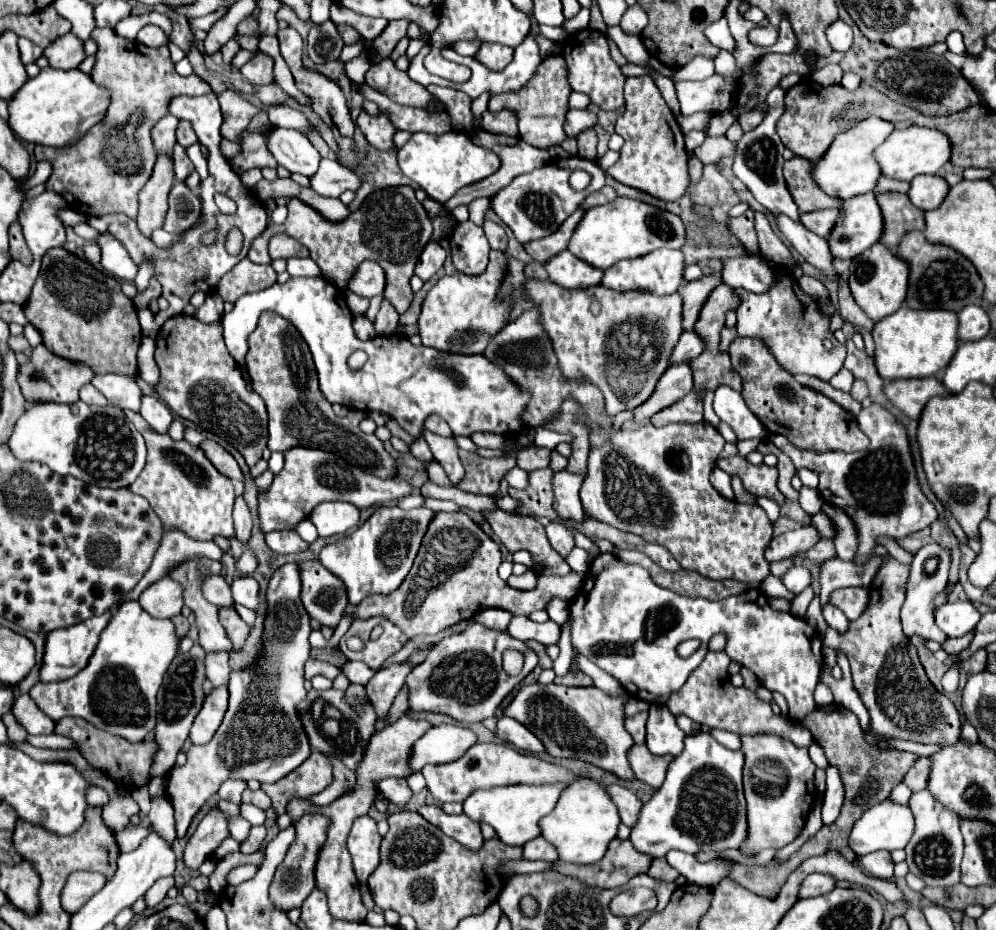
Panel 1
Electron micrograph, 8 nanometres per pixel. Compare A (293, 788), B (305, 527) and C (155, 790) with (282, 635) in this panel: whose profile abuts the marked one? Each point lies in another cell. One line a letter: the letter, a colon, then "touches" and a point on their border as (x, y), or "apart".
A: touches (291, 771)
B: apart
C: touches (167, 785)

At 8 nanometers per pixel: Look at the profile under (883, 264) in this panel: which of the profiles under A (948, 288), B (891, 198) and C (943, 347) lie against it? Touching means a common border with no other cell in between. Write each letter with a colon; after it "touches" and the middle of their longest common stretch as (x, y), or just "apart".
A: touches (908, 274)
B: touches (887, 245)
C: touches (890, 314)

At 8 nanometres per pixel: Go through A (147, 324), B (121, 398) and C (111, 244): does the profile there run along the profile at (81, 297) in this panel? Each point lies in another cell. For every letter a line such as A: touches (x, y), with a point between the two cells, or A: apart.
A: touches (139, 323)
B: touches (116, 373)
C: touches (110, 274)

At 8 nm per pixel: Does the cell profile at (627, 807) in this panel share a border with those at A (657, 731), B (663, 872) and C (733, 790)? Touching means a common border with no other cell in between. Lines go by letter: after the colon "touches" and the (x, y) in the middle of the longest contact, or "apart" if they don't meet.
A: apart
B: apart
C: touches (638, 816)

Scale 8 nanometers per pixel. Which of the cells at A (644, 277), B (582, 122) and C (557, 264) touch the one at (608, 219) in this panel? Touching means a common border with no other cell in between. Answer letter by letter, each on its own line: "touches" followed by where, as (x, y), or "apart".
A: touches (642, 255)
B: apart
C: touches (585, 262)

